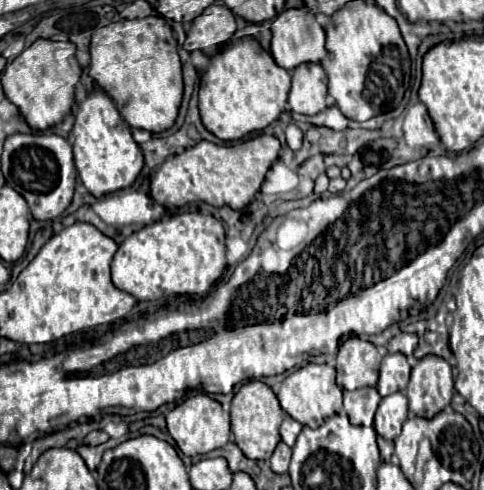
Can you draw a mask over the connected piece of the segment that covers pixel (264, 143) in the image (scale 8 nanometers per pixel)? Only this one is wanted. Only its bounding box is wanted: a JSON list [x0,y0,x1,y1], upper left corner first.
[151,136,281,210]

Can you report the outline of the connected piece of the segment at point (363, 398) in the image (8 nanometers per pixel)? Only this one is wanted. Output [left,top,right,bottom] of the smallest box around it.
[343,388,379,426]

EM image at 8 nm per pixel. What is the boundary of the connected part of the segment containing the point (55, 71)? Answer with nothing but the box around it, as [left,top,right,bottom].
[1,40,82,132]

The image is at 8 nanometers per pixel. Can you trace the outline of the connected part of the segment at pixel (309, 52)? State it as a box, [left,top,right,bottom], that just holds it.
[271,8,325,70]

